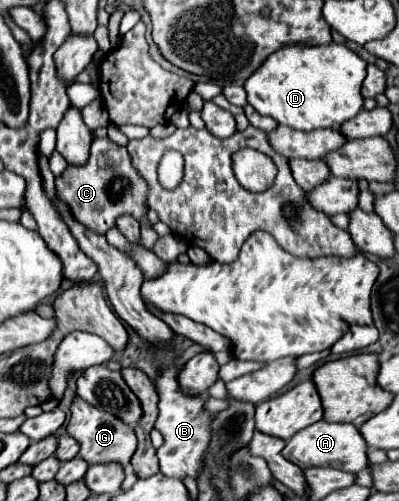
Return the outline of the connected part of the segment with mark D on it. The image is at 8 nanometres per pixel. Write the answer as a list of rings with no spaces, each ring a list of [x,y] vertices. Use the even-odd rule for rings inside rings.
[[[328,43],[322,47],[282,47],[272,53],[244,83],[248,103],[260,113],[276,119],[278,125],[298,127],[340,127],[362,111],[360,87],[366,77],[366,61],[346,45]]]

